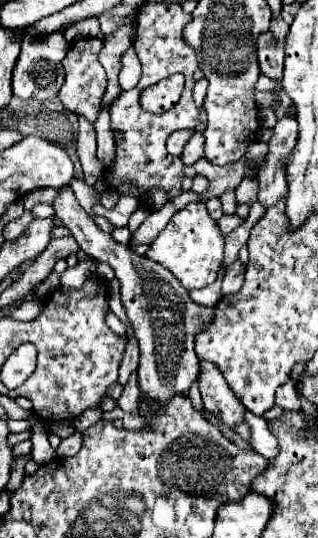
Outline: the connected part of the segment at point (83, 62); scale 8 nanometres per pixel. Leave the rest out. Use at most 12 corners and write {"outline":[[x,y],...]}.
{"outline":[[102,39],[70,43],[60,101],[96,121],[106,89]]}

